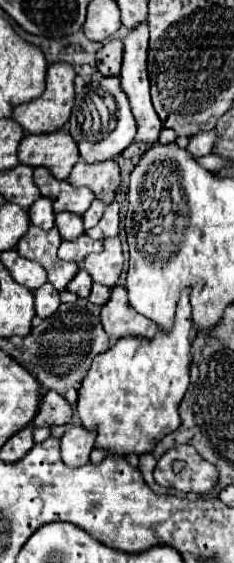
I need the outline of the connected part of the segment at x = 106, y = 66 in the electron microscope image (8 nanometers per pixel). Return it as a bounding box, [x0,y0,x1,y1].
[97,39,123,75]

